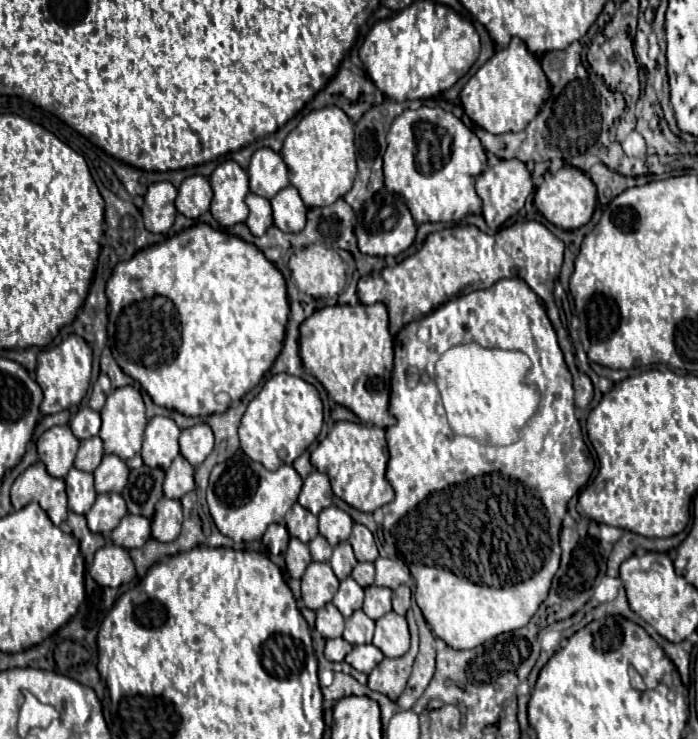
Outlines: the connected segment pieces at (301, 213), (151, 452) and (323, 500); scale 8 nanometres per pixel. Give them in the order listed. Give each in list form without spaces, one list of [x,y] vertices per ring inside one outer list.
[[[287,186],[275,194],[271,200],[273,208],[273,222],[283,232],[299,232],[305,228],[305,214],[307,208],[299,196],[295,186]]]
[[[153,416],[147,422],[141,456],[143,462],[151,468],[167,470],[173,458],[179,454],[179,426],[173,418]]]
[[[313,470],[303,482],[299,504],[305,506],[309,512],[319,514],[323,508],[331,506],[331,502],[333,502],[333,492],[331,492],[329,476],[319,470]]]

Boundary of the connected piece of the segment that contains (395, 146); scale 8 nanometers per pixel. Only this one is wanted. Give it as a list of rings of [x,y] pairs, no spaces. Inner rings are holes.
[[[421,106],[417,110],[405,110],[401,116],[397,116],[387,132],[387,150],[385,150],[385,156],[383,156],[383,172],[385,172],[385,186],[389,192],[393,194],[399,194],[405,204],[409,206],[411,214],[413,214],[413,220],[417,224],[423,224],[423,222],[455,222],[467,214],[481,214],[481,198],[475,190],[475,178],[485,170],[487,166],[487,156],[485,156],[485,150],[481,146],[481,140],[459,120],[455,118],[451,112],[443,110],[443,108],[429,108],[429,106]],[[421,120],[421,122],[431,122],[433,126],[441,126],[449,132],[449,136],[453,136],[453,142],[451,142],[451,152],[439,152],[439,166],[429,172],[429,174],[421,174],[421,170],[417,168],[415,164],[415,136],[413,136],[413,124]]]

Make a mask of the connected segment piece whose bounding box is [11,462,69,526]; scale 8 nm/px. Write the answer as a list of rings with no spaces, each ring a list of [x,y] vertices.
[[[43,462],[29,466],[11,486],[11,502],[15,510],[21,510],[31,500],[37,500],[39,506],[49,514],[53,524],[65,522],[69,508],[65,496],[65,480],[55,478],[47,472]]]

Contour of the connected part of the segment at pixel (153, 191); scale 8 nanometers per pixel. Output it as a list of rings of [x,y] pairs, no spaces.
[[[155,182],[145,194],[145,204],[141,208],[145,228],[149,232],[167,232],[175,220],[175,198],[177,188],[171,182]]]

